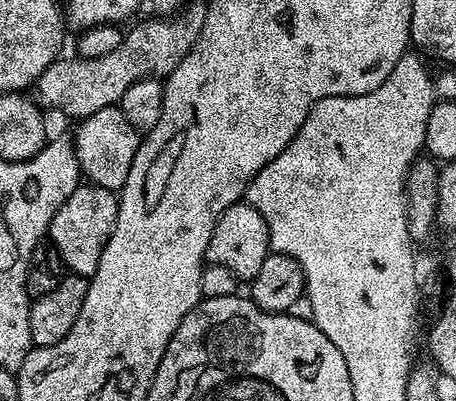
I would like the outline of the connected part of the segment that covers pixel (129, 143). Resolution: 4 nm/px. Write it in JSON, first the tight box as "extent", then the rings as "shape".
{"extent":[72,106,140,193],"shape":[[[118,106],[96,110],[96,114],[85,117],[79,124],[82,125],[72,135],[72,143],[85,179],[109,192],[121,193],[124,182],[128,182],[128,170],[132,170],[132,158],[136,158],[140,134]]]}

